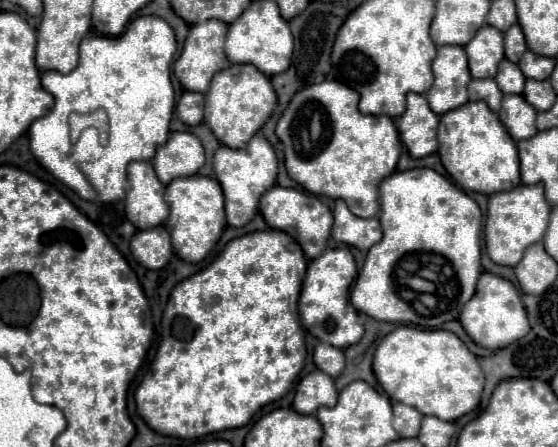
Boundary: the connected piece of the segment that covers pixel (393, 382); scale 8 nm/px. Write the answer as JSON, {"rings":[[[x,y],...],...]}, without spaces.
{"rings":[[[396,327],[376,347],[372,369],[380,387],[394,401],[410,405],[424,415],[454,421],[480,405],[484,373],[478,359],[452,331]]]}

